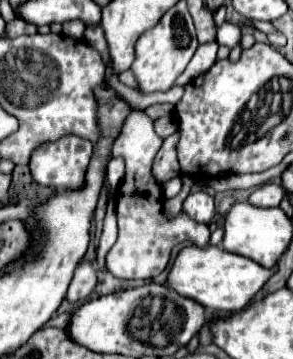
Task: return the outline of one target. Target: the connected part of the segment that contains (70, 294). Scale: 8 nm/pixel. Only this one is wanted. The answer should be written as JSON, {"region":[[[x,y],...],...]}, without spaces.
{"region":[[[81,260],[79,266],[75,268],[75,276],[69,284],[69,290],[67,290],[67,300],[69,302],[81,302],[81,300],[87,300],[89,294],[93,292],[97,284],[97,270],[93,266],[93,262],[87,262],[87,260]]]}

